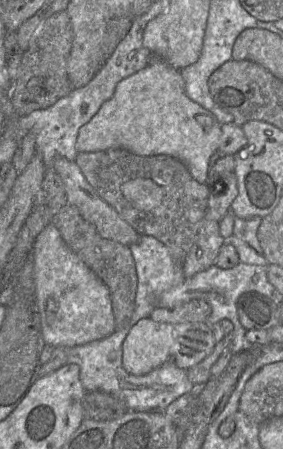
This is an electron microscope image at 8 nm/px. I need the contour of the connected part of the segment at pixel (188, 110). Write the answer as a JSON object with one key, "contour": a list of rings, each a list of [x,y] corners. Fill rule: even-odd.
{"contour":[[[156,62],[117,84],[113,97],[79,129],[76,151],[122,148],[139,156],[169,155],[180,160],[193,178],[204,184],[209,160],[219,147],[221,125],[209,110],[187,96],[181,70]]]}

